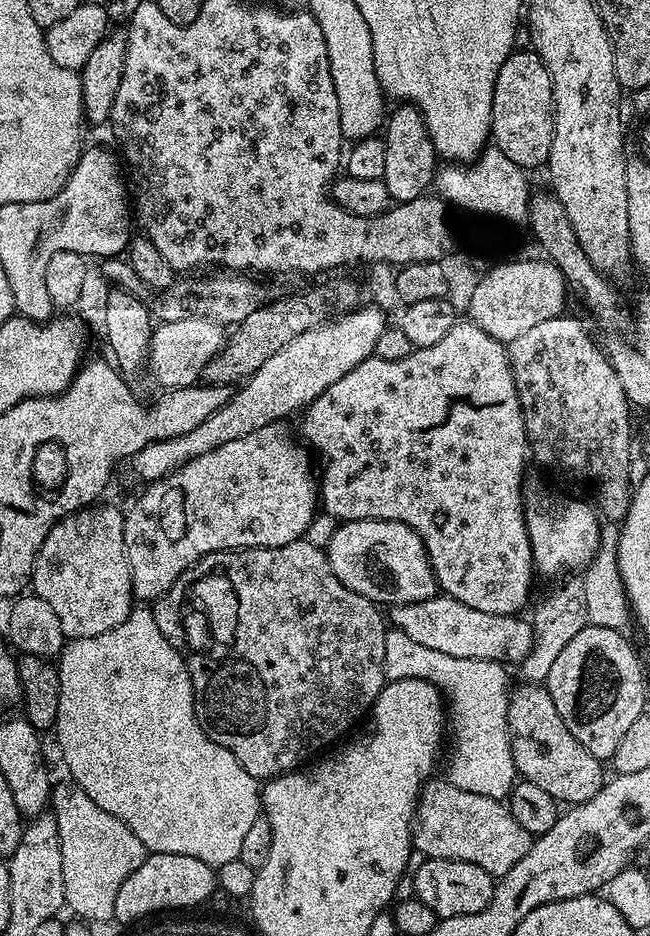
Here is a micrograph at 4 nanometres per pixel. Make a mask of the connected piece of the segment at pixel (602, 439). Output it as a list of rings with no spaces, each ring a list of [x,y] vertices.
[[[571,314],[538,322],[538,326],[526,330],[526,334],[518,334],[518,338],[507,341],[506,347],[520,408],[524,412],[524,429],[528,435],[531,459],[552,472],[561,472],[564,476],[593,484],[599,515],[605,521],[622,522],[630,510],[634,491],[632,420],[628,417],[630,405],[626,390],[622,390],[622,382],[608,360],[607,351],[592,341],[583,322],[575,320]]]

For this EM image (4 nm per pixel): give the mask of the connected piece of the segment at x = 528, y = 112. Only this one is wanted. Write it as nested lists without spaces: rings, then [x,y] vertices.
[[[513,50],[506,58],[506,62],[502,62],[502,70],[498,70],[498,78],[494,82],[491,143],[498,150],[502,150],[502,154],[506,154],[506,158],[510,158],[510,162],[514,162],[519,168],[531,170],[539,164],[540,167],[547,165],[548,155],[552,149],[553,119],[552,79],[542,58],[534,50]]]

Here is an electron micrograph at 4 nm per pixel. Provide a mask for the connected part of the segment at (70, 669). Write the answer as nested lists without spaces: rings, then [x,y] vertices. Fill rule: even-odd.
[[[140,606],[130,613],[126,622],[114,626],[114,630],[106,630],[106,634],[94,634],[90,638],[68,640],[58,657],[60,670],[60,693],[58,694],[58,718],[54,729],[54,737],[60,743],[60,752],[64,755],[64,764],[68,767],[67,775],[72,783],[82,786],[90,798],[94,798],[97,806],[102,806],[109,814],[114,814],[118,822],[126,822],[130,830],[134,830],[138,842],[149,853],[161,852],[162,854],[186,854],[198,858],[202,862],[219,866],[239,860],[242,850],[242,838],[254,826],[256,820],[262,816],[262,784],[250,774],[234,758],[228,748],[218,746],[218,742],[206,734],[204,725],[196,717],[196,695],[192,689],[192,679],[188,673],[185,657],[179,648],[170,639],[169,633],[160,629],[160,624],[147,612],[147,607]]]

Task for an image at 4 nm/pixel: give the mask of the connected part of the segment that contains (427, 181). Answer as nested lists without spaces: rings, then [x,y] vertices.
[[[405,103],[396,106],[393,112],[391,109],[386,116],[386,131],[382,139],[386,146],[383,182],[388,195],[393,201],[401,200],[405,206],[411,205],[414,198],[425,195],[433,187],[438,175],[438,157],[420,111]]]

